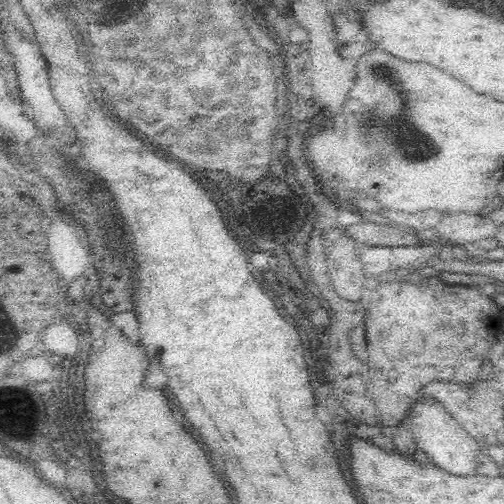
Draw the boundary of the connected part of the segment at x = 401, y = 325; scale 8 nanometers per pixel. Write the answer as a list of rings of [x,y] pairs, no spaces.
[[[434,275],[425,279],[422,284],[416,284],[416,282],[396,282],[396,284],[371,284],[369,288],[369,296],[366,301],[366,305],[369,306],[370,312],[366,319],[367,329],[367,350],[366,356],[368,357],[368,370],[370,370],[370,378],[372,378],[372,386],[382,386],[382,388],[376,388],[376,396],[378,396],[378,410],[382,414],[382,420],[387,424],[395,424],[400,427],[400,422],[404,420],[408,412],[408,404],[411,403],[411,398],[426,384],[434,382],[434,376],[436,380],[438,378],[446,378],[458,383],[465,383],[466,386],[474,383],[478,380],[478,372],[485,360],[488,360],[488,352],[490,347],[498,334],[502,332],[502,312],[503,306],[500,303],[494,301],[493,298],[484,295],[479,287],[472,285],[448,285],[439,279],[438,275]]]

